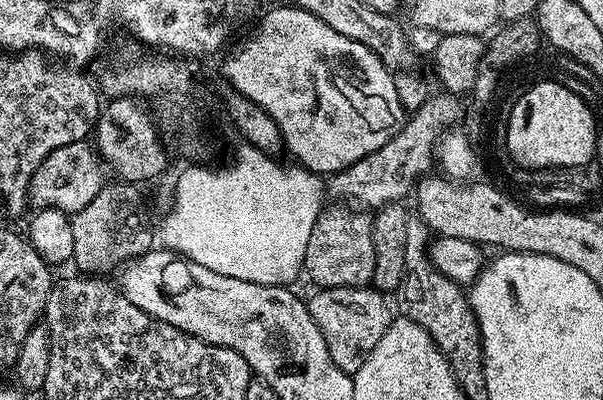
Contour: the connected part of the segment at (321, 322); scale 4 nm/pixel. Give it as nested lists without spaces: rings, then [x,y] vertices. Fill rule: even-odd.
[[[371,286],[362,288],[322,288],[313,291],[306,303],[318,330],[322,330],[322,338],[326,338],[326,350],[330,350],[330,358],[334,366],[346,373],[355,374],[366,362],[370,350],[378,346],[378,338],[386,334],[392,323],[393,313],[388,313],[385,293],[376,291]]]

